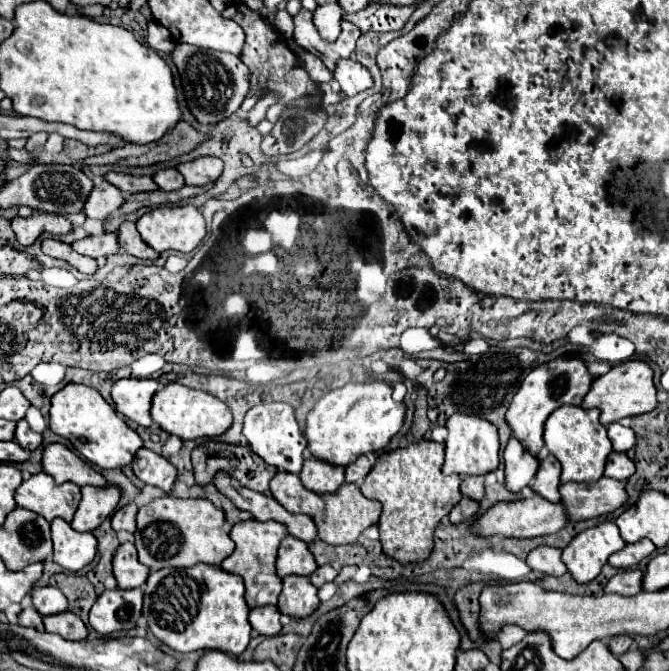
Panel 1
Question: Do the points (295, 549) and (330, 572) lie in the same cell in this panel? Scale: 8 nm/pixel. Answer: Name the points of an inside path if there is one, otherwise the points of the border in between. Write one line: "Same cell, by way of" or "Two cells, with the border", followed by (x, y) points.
Two cells, with the border (309, 576), (312, 575), (312, 573), (314, 573), (314, 571), (319, 566)

